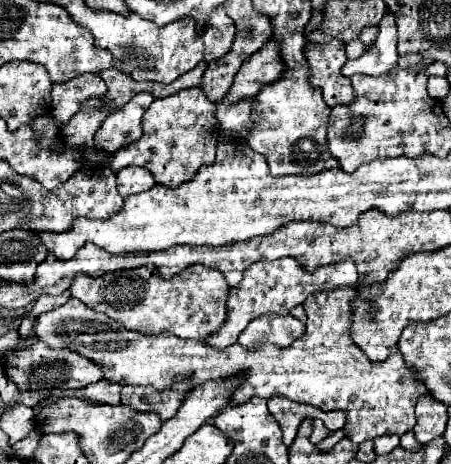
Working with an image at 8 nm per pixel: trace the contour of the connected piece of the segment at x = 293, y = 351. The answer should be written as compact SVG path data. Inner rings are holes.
M341 286L333 290L321 290L303 302L307 312L307 332L295 340L289 348L277 348L263 344L261 348L247 350L241 344L233 344L225 350L213 350L199 340L181 340L169 332L157 336L145 336L123 328L123 324L97 314L81 300L69 298L67 304L39 314L35 322L35 336L51 348L69 348L81 352L81 356L95 360L105 368L109 382L153 386L157 390L167 388L177 378L191 378L193 384L205 380L229 378L245 374L243 390L235 392L233 402L245 404L251 396L271 398L289 396L297 402L313 404L321 410L341 410L347 416L345 434L355 444L375 440L385 434L405 434L415 426L413 404L419 396L429 394L427 386L413 378L413 370L407 366L403 356L393 354L383 362L367 360L367 354L353 344L349 328L353 322L353 302L357 288Z

